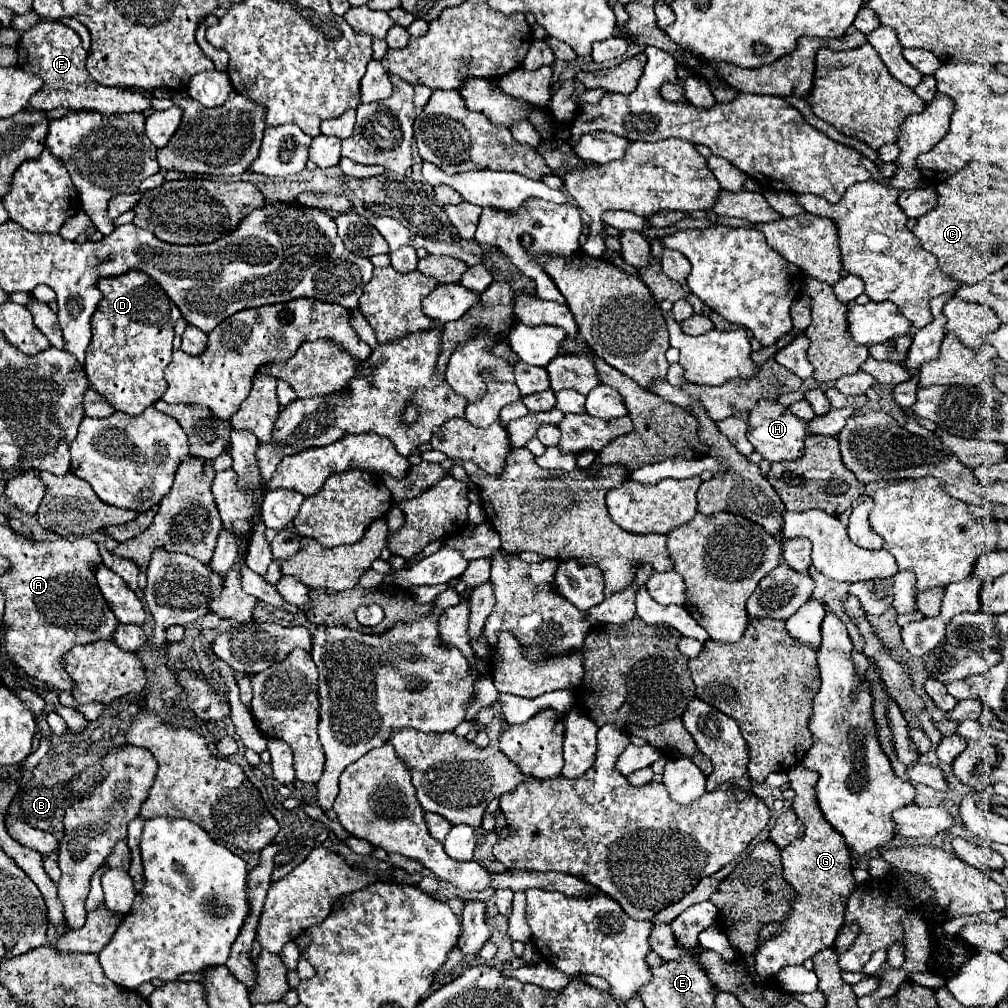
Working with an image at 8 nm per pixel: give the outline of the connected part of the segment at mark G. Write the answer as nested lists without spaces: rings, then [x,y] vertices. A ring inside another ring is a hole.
[[[798,764],[790,768],[790,772],[786,774],[792,790],[796,792],[796,798],[792,800],[792,808],[798,820],[804,824],[806,832],[802,838],[782,848],[784,878],[794,888],[796,898],[792,902],[790,914],[782,920],[782,932],[758,948],[756,972],[764,976],[772,976],[786,966],[804,964],[804,960],[812,958],[816,952],[832,946],[838,930],[844,926],[846,900],[850,898],[852,890],[856,890],[850,850],[844,842],[844,836],[834,828],[830,828],[830,822],[826,822],[816,802],[818,772],[806,770],[802,764]]]

